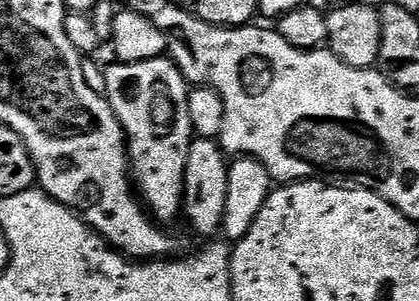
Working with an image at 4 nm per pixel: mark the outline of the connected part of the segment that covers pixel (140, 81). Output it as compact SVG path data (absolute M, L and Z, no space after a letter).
M158 56L149 62L111 62L102 73L107 100L127 137L127 159L134 187L148 213L160 225L170 225L170 220L178 216L180 219L183 212L185 166L193 139L187 79L167 56Z

